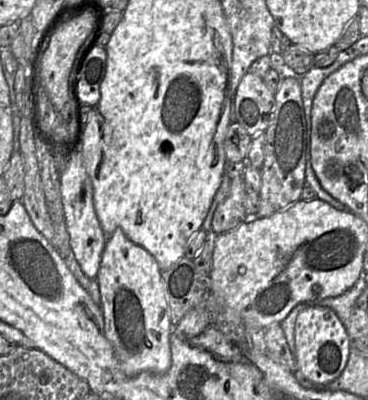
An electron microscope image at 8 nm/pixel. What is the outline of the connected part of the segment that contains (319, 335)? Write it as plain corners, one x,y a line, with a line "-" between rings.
311,304
297,316
295,323
297,368
310,381
327,384
338,378
346,367
350,355
347,329
336,313
325,306

